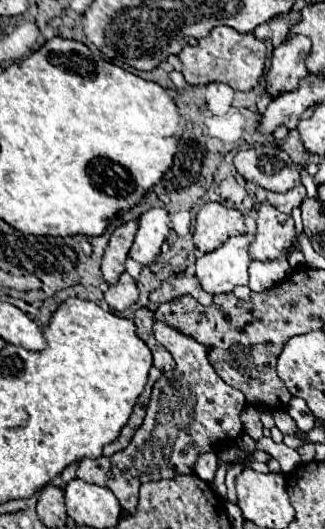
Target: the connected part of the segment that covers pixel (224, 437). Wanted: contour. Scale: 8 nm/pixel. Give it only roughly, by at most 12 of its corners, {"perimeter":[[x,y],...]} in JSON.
{"perimeter":[[162,322],[176,368],[156,380],[126,450],[80,480],[124,512],[140,484],[192,474],[244,432],[246,398],[210,348]]}

